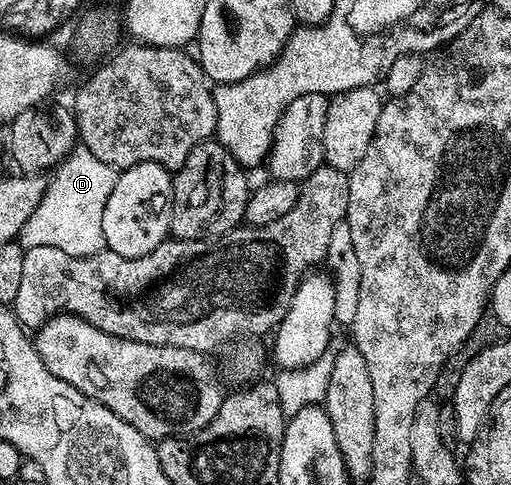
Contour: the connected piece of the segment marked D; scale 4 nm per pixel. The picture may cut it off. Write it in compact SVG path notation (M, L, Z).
M78 144L65 160L52 170L45 186L43 199L27 219L19 241L25 249L31 247L59 247L67 255L90 257L106 252L103 235L103 207L115 191L118 169L103 159L95 159L87 147Z

